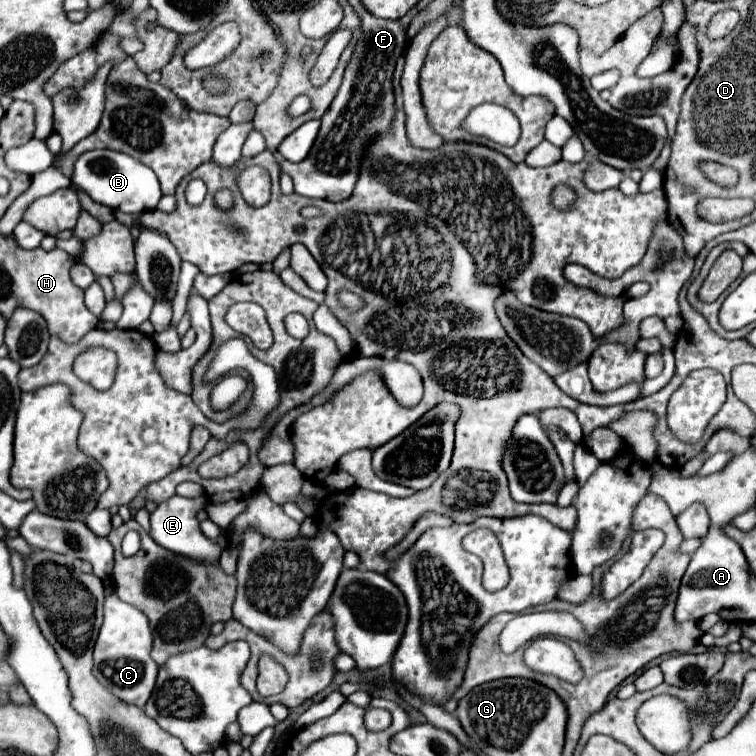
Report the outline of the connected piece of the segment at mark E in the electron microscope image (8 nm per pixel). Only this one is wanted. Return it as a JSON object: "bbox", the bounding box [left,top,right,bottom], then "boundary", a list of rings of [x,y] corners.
{"bbox":[150,495,222,565],"boundary":[[[180,495],[170,497],[168,501],[164,501],[164,505],[158,505],[156,511],[150,515],[150,525],[152,525],[150,537],[160,547],[164,547],[172,553],[178,553],[186,559],[194,559],[194,561],[200,561],[200,563],[206,563],[206,565],[212,565],[212,561],[216,563],[220,559],[222,547],[216,545],[216,541],[204,537],[204,533],[200,531],[198,519],[196,519],[196,511],[204,509],[206,503],[208,503],[206,497],[200,497],[200,499],[186,499],[186,497],[180,497]]]}

